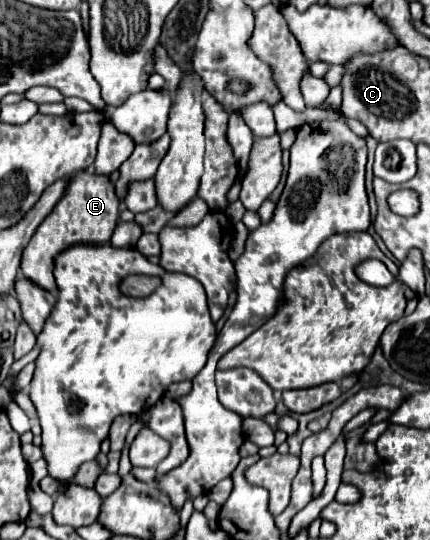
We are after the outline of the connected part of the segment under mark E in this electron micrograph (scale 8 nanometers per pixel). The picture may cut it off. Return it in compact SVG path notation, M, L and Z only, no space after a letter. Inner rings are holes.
M78 170L70 178L66 192L60 198L60 202L56 204L56 208L36 228L30 244L24 248L22 266L20 266L22 274L26 278L38 282L38 286L42 286L50 292L56 292L56 284L54 284L54 276L52 276L52 270L54 270L52 258L72 244L82 244L82 242L106 244L118 222L118 204L120 204L120 198L116 196L114 184L108 176L94 174L88 170Z

